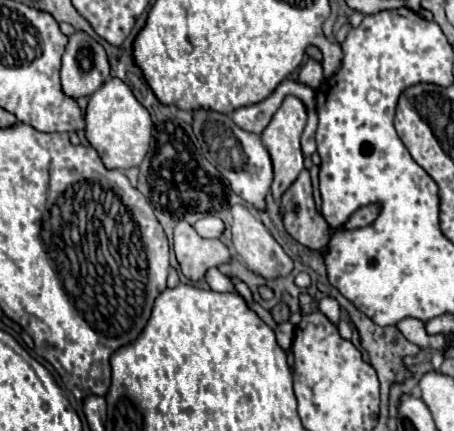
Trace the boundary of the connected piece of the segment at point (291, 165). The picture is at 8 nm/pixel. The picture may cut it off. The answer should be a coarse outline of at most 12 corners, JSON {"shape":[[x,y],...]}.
{"shape":[[288,95],[260,139],[272,157],[272,195],[304,169],[304,103]]}

